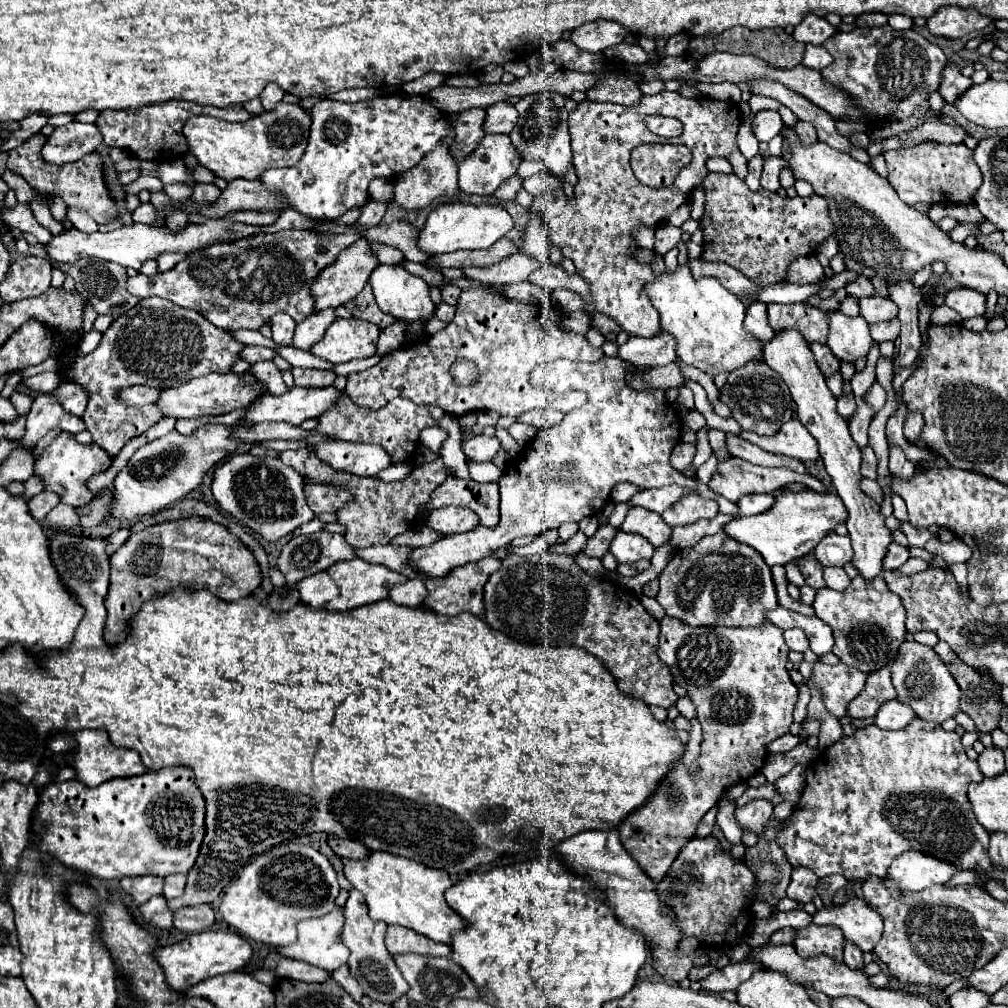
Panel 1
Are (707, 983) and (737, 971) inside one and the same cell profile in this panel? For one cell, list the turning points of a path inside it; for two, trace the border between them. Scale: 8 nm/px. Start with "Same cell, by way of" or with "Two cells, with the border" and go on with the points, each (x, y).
Same cell, by way of (728, 985)

